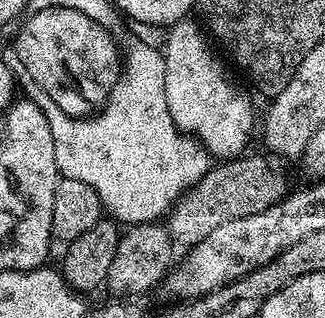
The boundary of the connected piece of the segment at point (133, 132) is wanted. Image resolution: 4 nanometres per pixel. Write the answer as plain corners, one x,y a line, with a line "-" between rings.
133,23
131,29
145,43
133,43
129,48
124,48
123,74
109,94
105,106
96,113
88,117
68,115
55,105
55,101
51,101
51,97
43,93
32,96
33,103
39,105
39,109
47,117
47,125
51,125
58,176
91,185
91,189
99,193
102,208
121,225
160,220
179,196
188,187
195,186
209,172
211,166
211,156
205,146
178,129
171,117
171,109
167,109
165,56
158,50
164,48
166,28
152,23

